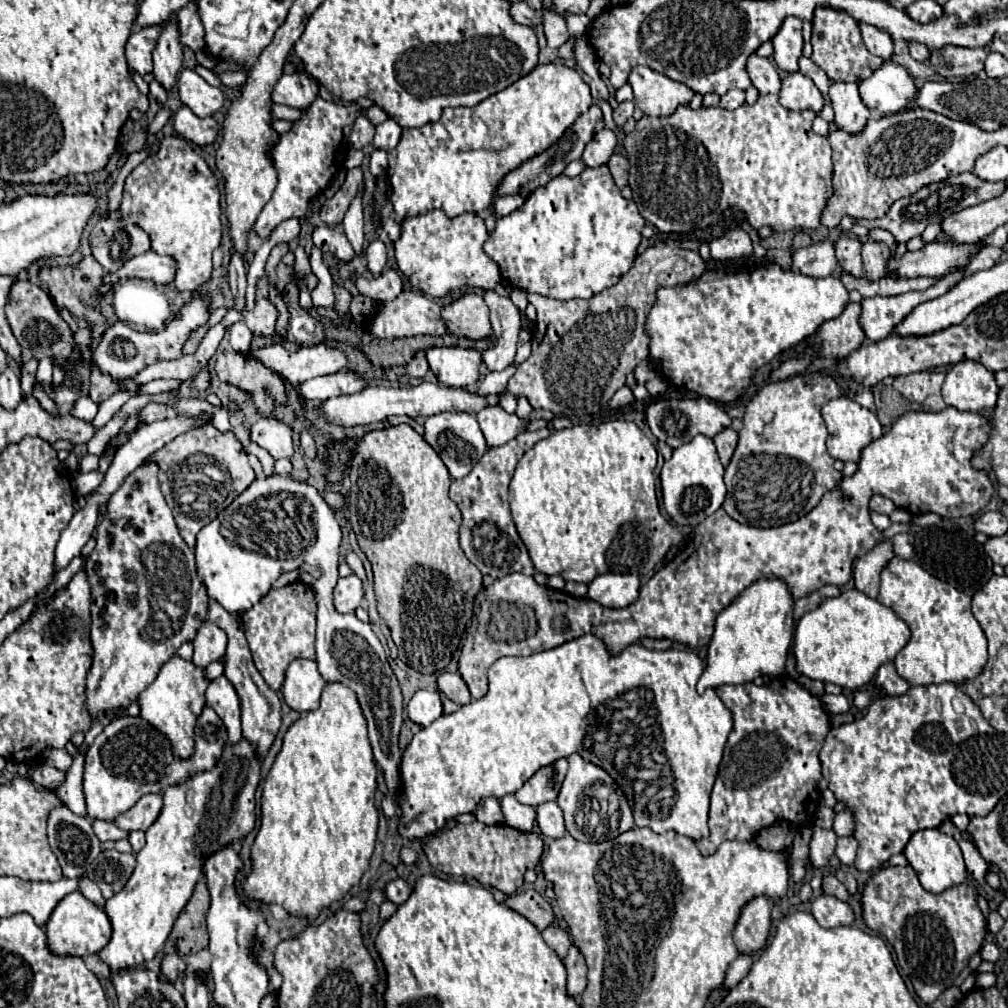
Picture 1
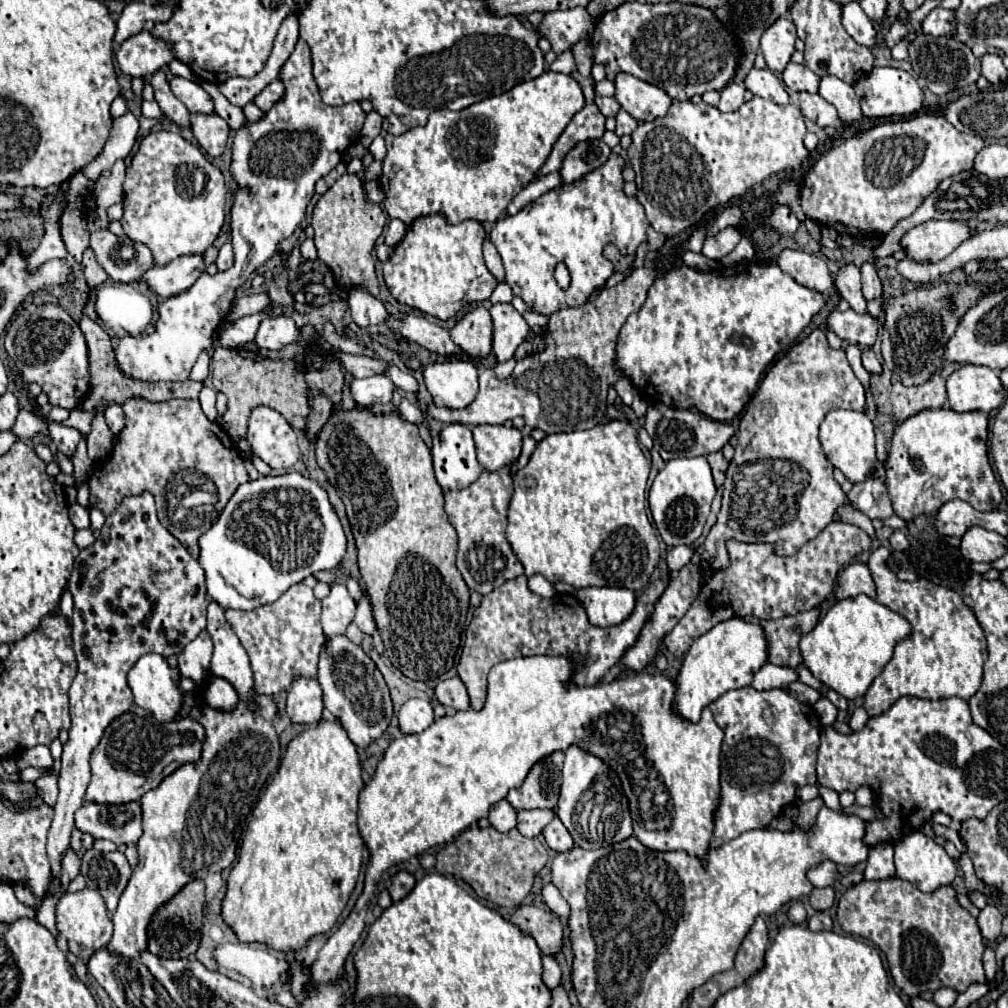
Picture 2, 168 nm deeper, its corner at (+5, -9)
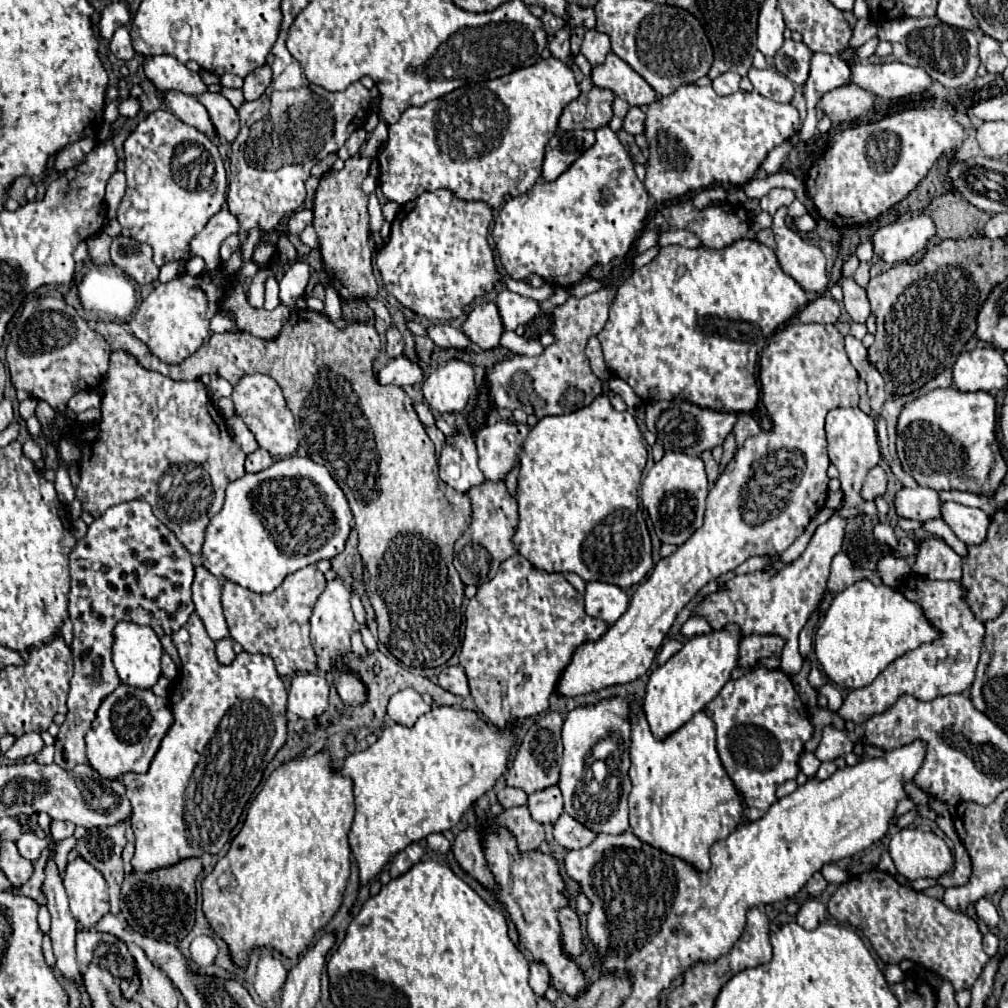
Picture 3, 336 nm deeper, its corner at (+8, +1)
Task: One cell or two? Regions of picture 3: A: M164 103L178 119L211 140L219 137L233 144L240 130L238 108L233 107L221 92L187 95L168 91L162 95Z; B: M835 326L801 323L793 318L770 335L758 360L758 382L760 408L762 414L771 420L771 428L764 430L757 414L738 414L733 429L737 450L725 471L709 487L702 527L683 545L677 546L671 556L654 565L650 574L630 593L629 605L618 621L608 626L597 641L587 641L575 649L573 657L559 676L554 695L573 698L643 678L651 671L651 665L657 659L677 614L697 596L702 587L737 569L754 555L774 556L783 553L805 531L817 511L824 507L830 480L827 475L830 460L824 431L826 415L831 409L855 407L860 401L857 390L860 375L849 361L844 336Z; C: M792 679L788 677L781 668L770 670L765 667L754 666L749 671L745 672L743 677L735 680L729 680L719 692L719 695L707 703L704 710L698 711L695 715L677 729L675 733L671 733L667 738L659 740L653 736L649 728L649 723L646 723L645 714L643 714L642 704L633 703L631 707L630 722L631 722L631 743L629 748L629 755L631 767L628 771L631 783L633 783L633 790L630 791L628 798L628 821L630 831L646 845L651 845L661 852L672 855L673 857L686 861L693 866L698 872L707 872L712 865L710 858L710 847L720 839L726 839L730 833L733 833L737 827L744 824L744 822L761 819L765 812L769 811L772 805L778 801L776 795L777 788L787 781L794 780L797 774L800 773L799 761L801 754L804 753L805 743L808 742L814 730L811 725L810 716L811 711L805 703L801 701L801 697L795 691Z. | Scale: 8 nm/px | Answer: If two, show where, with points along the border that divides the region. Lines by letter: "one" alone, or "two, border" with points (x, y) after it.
A: two, border (196, 96), (195, 98), (207, 111), (217, 136)
B: one
C: two, border (704, 710), (714, 722), (716, 751), (722, 765), (743, 795), (745, 801), (744, 821)

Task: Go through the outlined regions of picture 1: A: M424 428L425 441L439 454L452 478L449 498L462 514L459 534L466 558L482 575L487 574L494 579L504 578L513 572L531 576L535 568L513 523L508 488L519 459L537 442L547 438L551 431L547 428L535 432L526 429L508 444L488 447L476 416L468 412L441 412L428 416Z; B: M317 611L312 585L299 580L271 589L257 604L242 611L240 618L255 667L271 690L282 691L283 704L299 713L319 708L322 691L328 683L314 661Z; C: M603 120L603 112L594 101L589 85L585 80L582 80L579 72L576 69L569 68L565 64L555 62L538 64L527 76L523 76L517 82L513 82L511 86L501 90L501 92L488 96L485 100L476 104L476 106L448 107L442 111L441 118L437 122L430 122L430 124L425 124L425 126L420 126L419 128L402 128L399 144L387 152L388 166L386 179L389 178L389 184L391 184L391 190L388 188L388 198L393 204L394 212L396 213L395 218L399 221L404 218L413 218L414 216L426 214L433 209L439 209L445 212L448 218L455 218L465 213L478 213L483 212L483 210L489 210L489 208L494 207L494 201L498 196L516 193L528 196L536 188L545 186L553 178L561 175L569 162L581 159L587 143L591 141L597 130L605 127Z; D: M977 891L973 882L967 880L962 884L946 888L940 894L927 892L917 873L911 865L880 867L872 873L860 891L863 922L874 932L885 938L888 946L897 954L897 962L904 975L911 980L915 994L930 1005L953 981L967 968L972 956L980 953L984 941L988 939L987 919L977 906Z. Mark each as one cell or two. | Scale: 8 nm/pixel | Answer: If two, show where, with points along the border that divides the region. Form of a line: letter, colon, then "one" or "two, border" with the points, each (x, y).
A: two, border (487, 446), (483, 455), (463, 477), (452, 479)
B: two, border (313, 661), (300, 657), (293, 659), (286, 668), (280, 689)
C: two, border (595, 102), (583, 111), (556, 141), (511, 170), (497, 184), (496, 192), (498, 195)
D: one

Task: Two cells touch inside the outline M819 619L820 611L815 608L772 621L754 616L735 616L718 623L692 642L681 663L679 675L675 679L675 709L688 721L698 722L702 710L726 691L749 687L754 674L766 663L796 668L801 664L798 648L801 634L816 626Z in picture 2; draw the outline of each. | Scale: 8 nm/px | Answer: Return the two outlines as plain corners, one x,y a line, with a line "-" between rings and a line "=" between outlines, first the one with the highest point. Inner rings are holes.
817,608
798,612
794,616
782,617
776,620
763,620
754,616
747,616
746,621
759,623
767,630
768,662
779,667
796,668
801,664
798,648
801,634
816,626
820,619
=
738,616
715,625
692,642
675,679
675,709
688,721
698,722
701,712
729,690
749,687
754,674
768,663
767,630

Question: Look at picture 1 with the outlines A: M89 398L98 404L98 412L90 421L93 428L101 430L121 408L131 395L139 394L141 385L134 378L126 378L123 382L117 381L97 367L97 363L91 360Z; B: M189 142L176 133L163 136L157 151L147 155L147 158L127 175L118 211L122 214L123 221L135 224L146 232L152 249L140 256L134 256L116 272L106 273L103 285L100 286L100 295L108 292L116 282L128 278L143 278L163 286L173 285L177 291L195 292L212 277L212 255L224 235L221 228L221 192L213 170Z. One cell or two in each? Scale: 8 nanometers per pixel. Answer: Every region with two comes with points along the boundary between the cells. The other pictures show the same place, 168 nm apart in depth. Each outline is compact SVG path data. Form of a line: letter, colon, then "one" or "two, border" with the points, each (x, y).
A: two, border (132, 394), (128, 390), (117, 391), (107, 397), (99, 406)
B: two, border (151, 249), (160, 254), (170, 255), (176, 262), (176, 271), (171, 282), (172, 284)

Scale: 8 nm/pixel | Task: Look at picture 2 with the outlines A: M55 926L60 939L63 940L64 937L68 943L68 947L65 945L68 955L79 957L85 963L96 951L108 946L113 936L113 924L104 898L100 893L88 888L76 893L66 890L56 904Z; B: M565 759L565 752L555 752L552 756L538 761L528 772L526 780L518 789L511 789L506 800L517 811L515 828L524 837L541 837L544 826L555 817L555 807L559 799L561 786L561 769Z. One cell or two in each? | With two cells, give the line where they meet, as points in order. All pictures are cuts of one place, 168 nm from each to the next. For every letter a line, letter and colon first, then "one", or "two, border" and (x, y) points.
A: one
B: two, border (554, 810), (531, 808), (517, 811)

